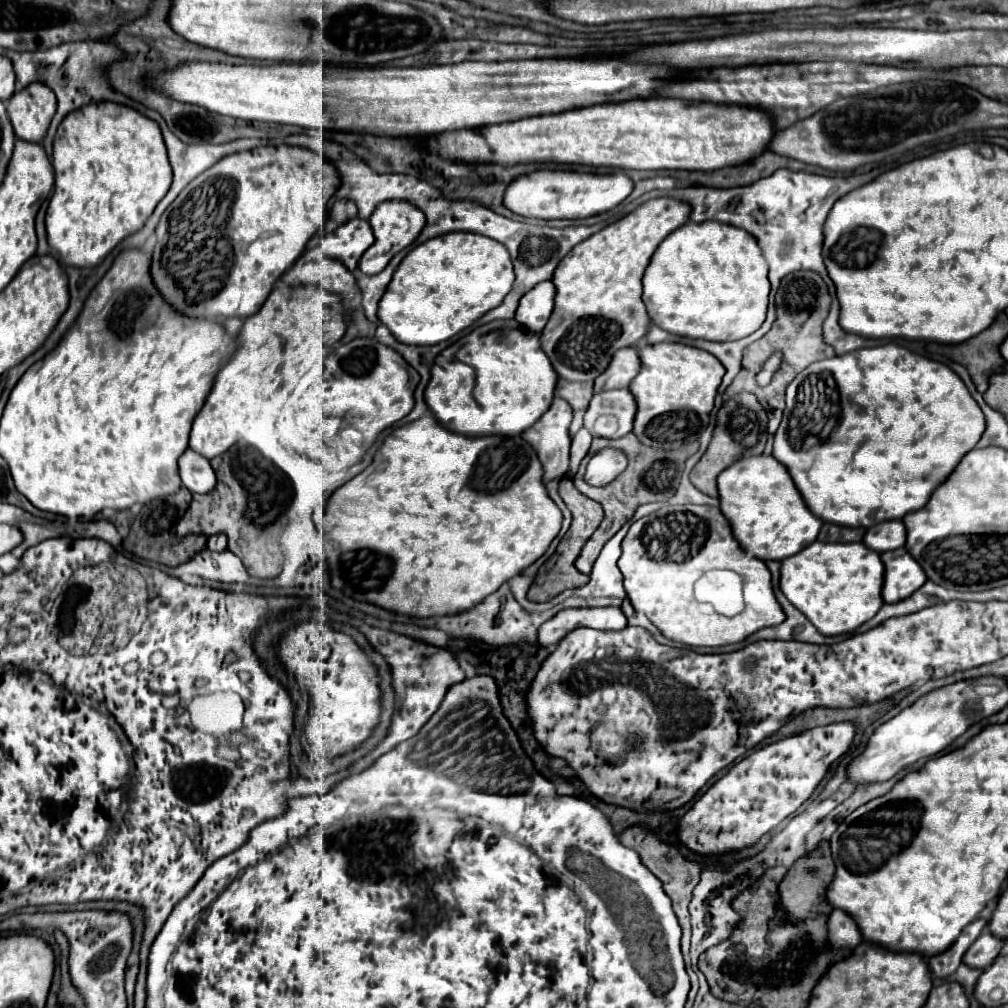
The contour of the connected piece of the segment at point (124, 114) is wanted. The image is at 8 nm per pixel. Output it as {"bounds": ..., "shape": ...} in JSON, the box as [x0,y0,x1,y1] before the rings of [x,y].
{"bounds":[44,102,172,268],"shape":[[[112,102],[82,106],[82,110],[70,112],[68,118],[62,120],[54,138],[52,166],[56,184],[44,220],[48,246],[62,266],[74,268],[98,266],[124,238],[140,230],[172,182],[172,170],[158,124],[132,108]]]}

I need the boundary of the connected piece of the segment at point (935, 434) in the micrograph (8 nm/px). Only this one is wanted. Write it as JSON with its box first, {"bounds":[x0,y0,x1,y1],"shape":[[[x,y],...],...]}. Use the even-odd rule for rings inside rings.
{"bounds":[774,344,984,528],"shape":[[[886,344],[880,348],[868,348],[868,350],[856,350],[850,354],[842,356],[834,356],[828,360],[820,360],[816,364],[812,364],[808,370],[804,370],[804,374],[798,374],[792,384],[786,388],[786,408],[784,408],[784,416],[782,422],[774,434],[774,458],[778,462],[782,462],[788,470],[792,470],[792,480],[802,496],[802,500],[806,502],[808,510],[818,516],[824,522],[832,522],[832,524],[840,524],[840,526],[850,526],[850,528],[870,528],[878,522],[886,522],[886,520],[900,520],[904,518],[908,512],[920,510],[932,496],[934,488],[954,472],[954,468],[960,464],[960,460],[978,444],[980,436],[984,432],[984,414],[980,410],[980,406],[976,404],[976,400],[970,396],[966,384],[960,380],[960,376],[948,368],[942,362],[918,356],[906,348],[900,348],[896,344]],[[822,370],[830,370],[826,374],[832,374],[836,390],[830,390],[830,384],[822,384]]]}

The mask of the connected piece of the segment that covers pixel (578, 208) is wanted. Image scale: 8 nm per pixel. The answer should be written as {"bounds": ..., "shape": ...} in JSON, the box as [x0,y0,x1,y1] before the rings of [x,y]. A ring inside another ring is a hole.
{"bounds":[506,170,634,218],"shape":[[[540,170],[528,176],[520,176],[506,190],[506,208],[520,216],[530,218],[588,218],[618,206],[630,192],[634,184],[632,180],[618,174],[586,174],[586,172],[550,172]]]}

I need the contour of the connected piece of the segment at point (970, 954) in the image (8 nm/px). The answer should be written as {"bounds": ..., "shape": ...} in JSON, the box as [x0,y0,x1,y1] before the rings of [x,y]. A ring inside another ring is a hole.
{"bounds":[964,932,1004,968],"shape":[[[982,932],[980,938],[968,948],[968,952],[964,954],[964,964],[970,966],[970,968],[988,968],[994,958],[998,956],[1000,948],[1004,946],[1004,942],[998,942],[998,938],[990,938],[988,932]]]}

